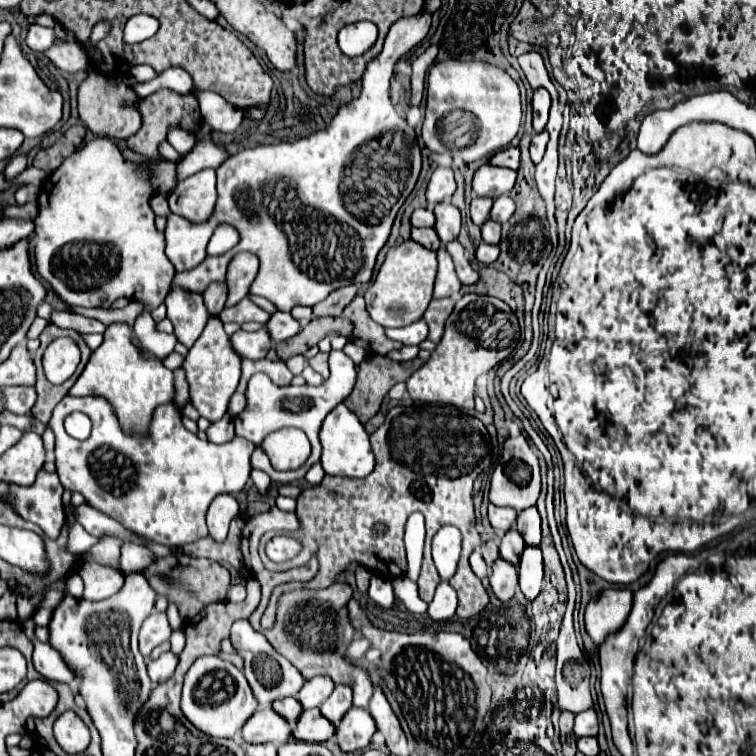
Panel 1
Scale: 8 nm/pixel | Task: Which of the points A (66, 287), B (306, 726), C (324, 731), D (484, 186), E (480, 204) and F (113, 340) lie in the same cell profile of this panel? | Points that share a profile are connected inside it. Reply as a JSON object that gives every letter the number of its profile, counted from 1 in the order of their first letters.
{"A":1,"B":2,"C":2,"D":3,"E":4,"F":5}

